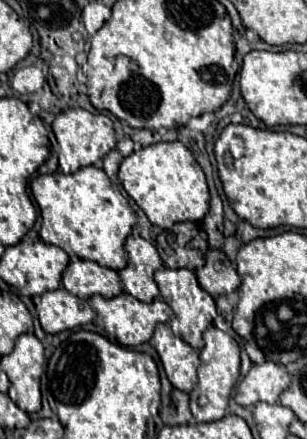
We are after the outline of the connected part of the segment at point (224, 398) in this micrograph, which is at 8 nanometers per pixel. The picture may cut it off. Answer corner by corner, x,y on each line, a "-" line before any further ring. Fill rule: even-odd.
211,326
203,332
203,350
201,350
201,366
197,368
198,382
191,394
191,412
195,416
197,422
215,422
221,420
225,416
227,410
227,402
231,396
231,390
235,386
235,382
239,380
241,374
241,362
239,362
239,344
225,332
221,332
219,328
-
197,396
207,396
209,404
205,408
197,406

